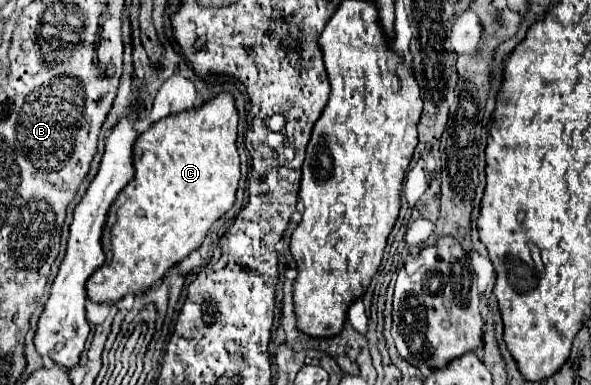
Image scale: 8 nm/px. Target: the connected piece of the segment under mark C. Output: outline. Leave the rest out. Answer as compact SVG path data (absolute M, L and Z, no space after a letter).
M218 94L198 110L184 110L176 116L168 116L152 124L134 144L134 178L112 202L112 216L116 216L108 244L110 258L98 268L86 282L88 300L96 304L122 300L126 294L142 294L158 284L166 272L176 266L190 252L198 250L206 238L210 226L226 214L234 200L240 180L240 158L236 150L236 126L238 112L232 94Z

